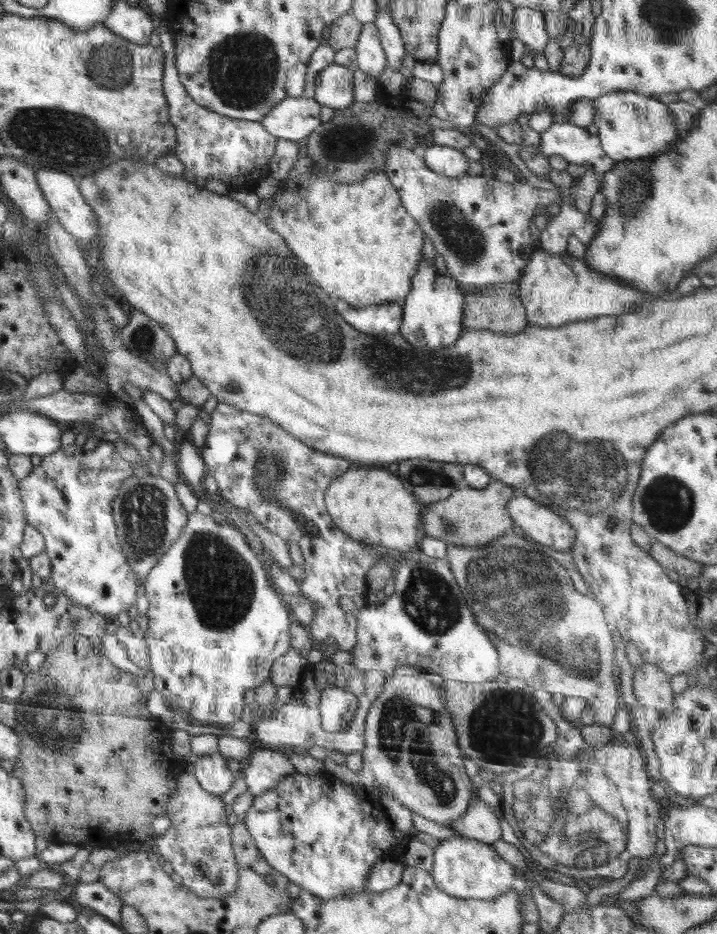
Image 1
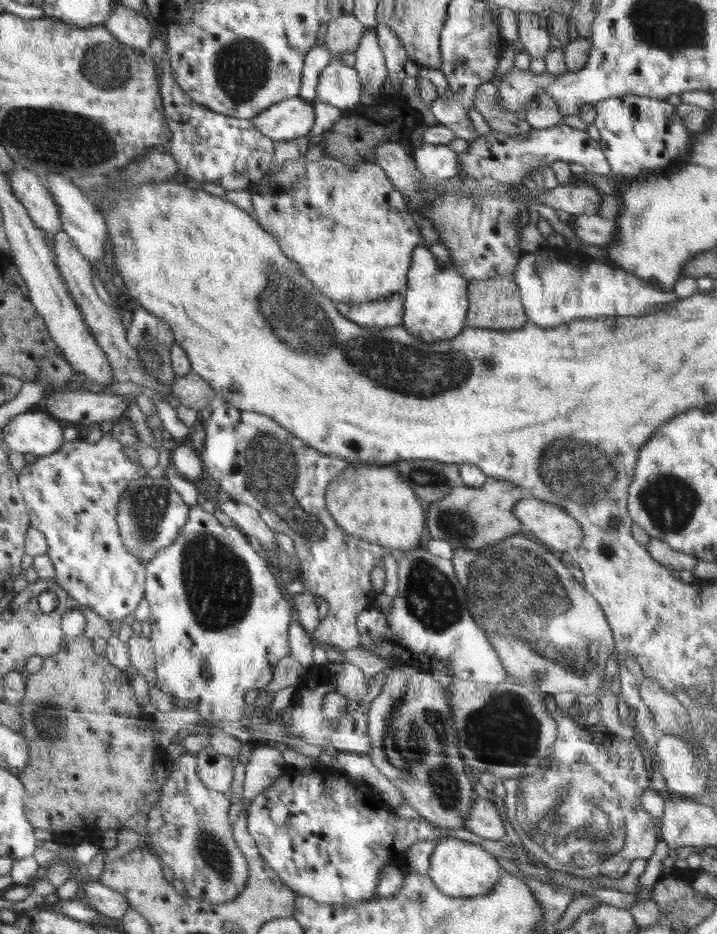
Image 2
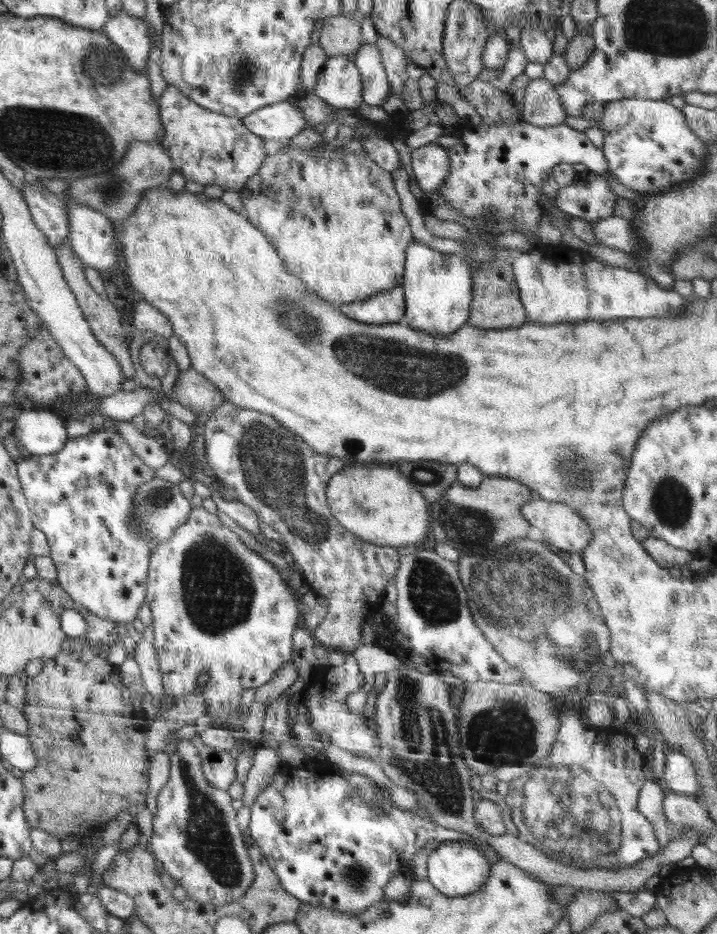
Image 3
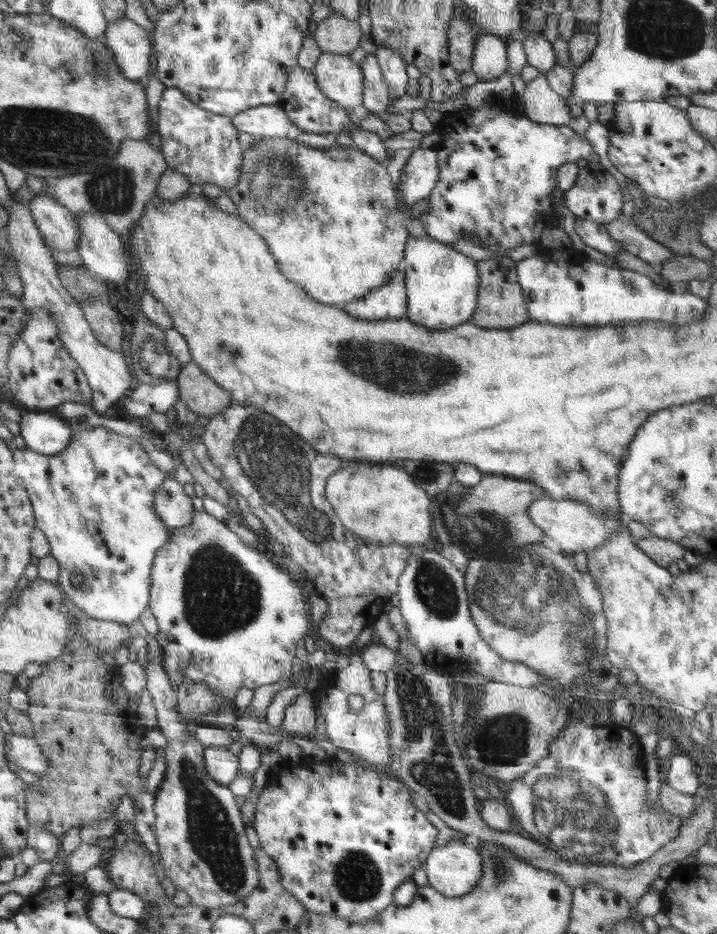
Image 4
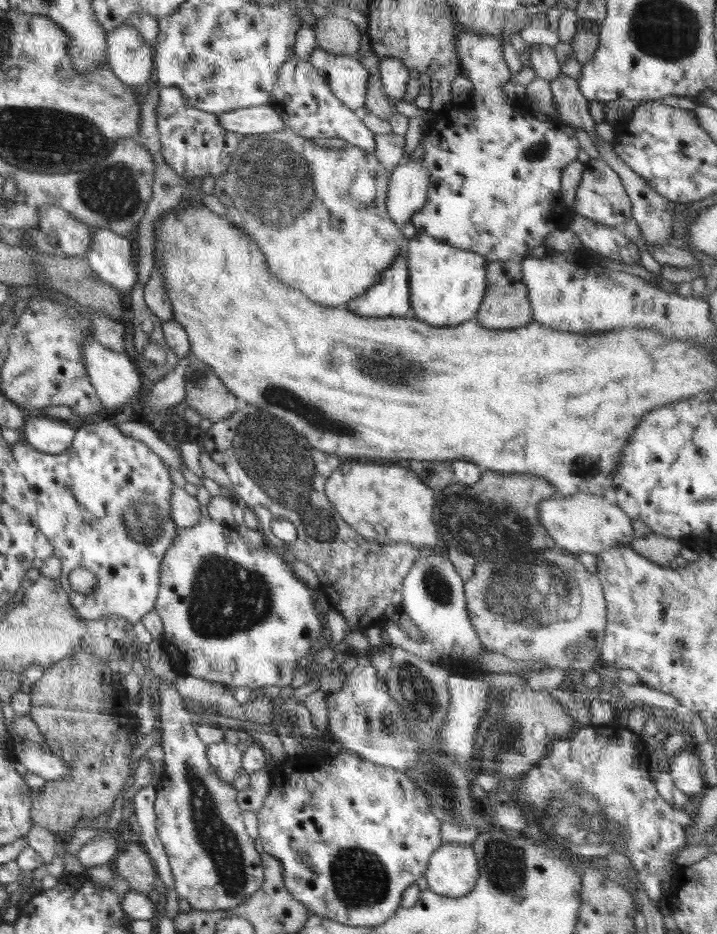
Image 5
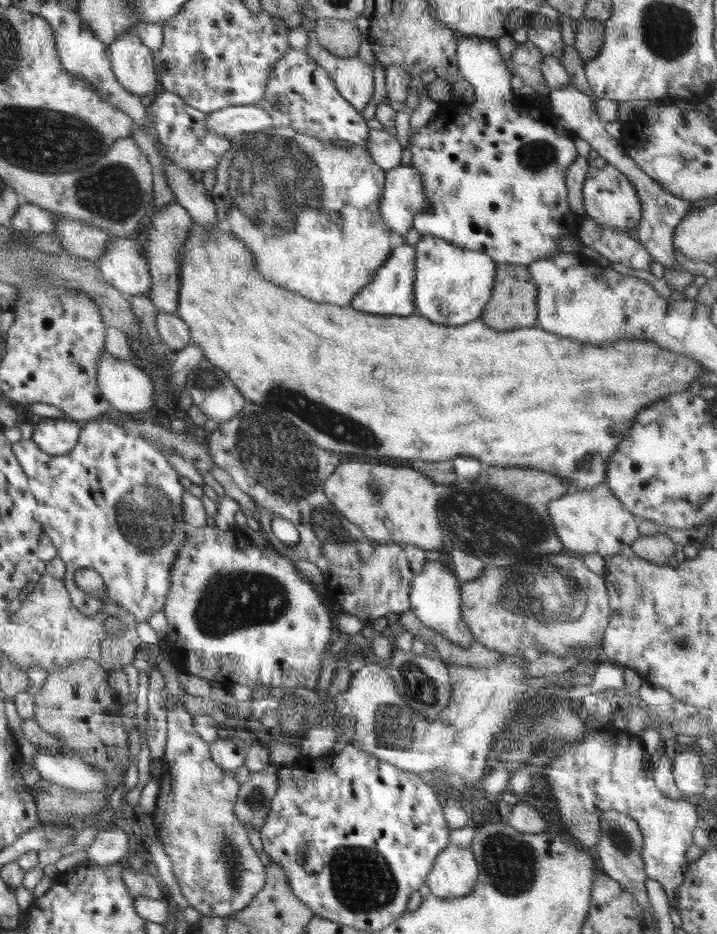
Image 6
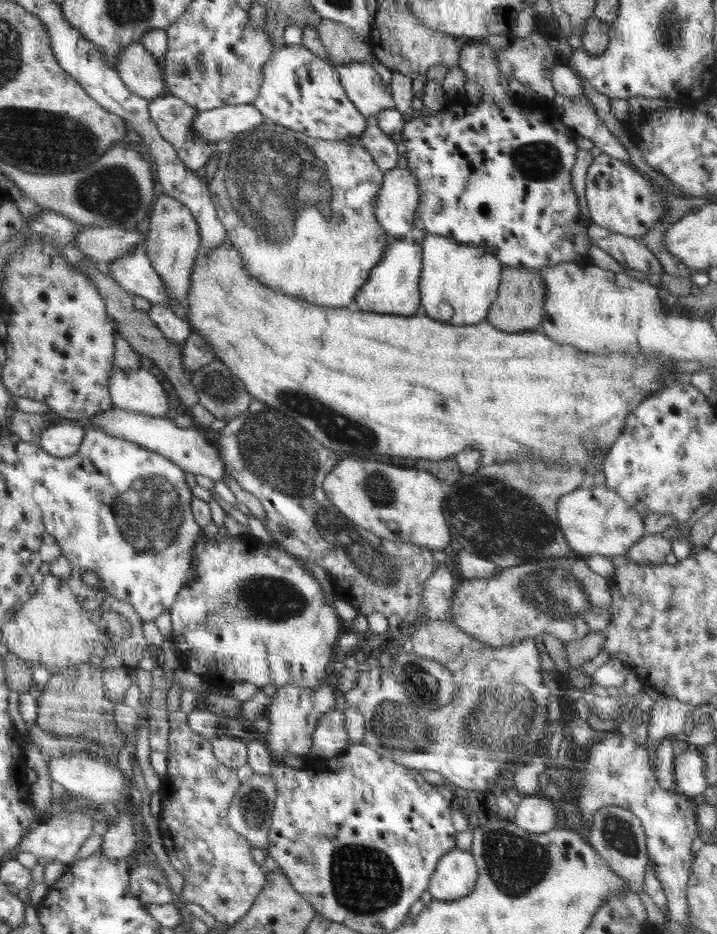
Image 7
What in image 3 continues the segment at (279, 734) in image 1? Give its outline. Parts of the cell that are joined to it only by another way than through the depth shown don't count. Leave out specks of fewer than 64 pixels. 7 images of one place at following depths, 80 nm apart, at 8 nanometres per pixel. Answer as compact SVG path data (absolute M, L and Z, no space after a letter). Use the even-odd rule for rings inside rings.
M346 654L345 662L339 666L318 666L314 679L303 690L304 706L310 717L312 729L319 733L326 742L352 752L355 756L370 758L377 761L380 756L380 741L376 734L374 720L375 702L378 692L374 688L367 697L364 710L351 712L346 705L348 694L357 692L364 684L364 675L360 672L356 659L351 654Z

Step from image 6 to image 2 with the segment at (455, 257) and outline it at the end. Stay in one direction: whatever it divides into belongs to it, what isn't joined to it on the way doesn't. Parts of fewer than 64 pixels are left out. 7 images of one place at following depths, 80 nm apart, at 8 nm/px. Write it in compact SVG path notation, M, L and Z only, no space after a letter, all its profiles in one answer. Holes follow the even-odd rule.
M419 244L412 253L411 268L408 271L406 294L404 294L406 300L404 323L401 326L421 342L452 340L466 328L469 305L468 282L456 271L452 262L442 268L436 264L434 254Z

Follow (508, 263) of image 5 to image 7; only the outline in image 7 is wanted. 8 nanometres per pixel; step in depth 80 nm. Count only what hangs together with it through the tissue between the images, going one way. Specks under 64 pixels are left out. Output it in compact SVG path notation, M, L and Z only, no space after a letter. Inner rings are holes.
M508 267L502 270L502 280L498 296L491 304L485 321L503 332L521 333L538 331L544 320L544 301L548 289L540 277L540 270L529 267Z

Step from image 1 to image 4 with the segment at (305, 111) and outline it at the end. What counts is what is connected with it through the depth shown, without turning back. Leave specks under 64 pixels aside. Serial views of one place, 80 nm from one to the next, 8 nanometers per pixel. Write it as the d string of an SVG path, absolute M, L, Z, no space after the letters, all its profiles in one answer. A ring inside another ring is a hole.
M276 104L244 110L231 119L238 130L251 134L256 141L264 137L287 136L293 126L288 112Z

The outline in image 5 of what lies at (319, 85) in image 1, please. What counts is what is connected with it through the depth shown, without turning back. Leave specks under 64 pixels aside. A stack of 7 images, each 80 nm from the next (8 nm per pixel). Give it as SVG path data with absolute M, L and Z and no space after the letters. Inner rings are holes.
M314 48L310 62L328 81L334 95L348 108L363 106L369 88L370 73L356 56L336 55Z

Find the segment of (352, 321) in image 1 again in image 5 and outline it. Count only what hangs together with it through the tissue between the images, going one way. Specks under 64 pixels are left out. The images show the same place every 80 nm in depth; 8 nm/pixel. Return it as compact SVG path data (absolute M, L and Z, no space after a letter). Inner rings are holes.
M401 253L400 259L383 273L379 283L347 303L346 308L362 317L390 317L390 312L392 317L404 317L411 301L408 272L404 253Z

